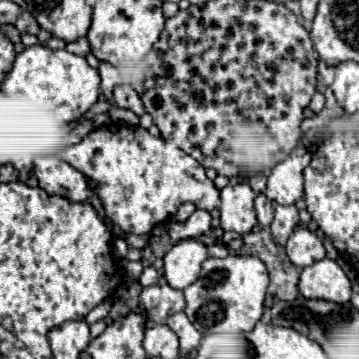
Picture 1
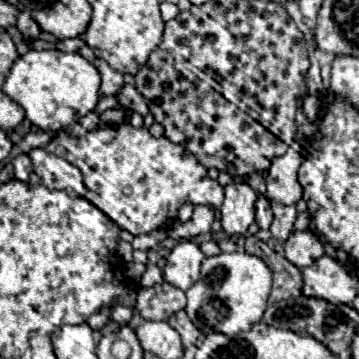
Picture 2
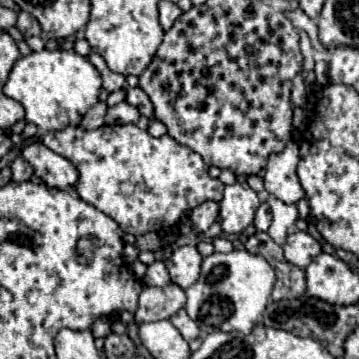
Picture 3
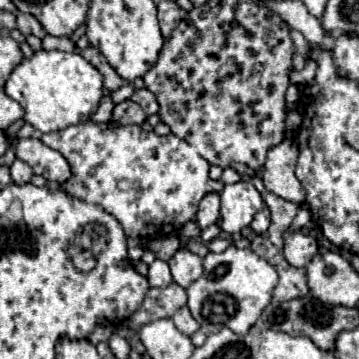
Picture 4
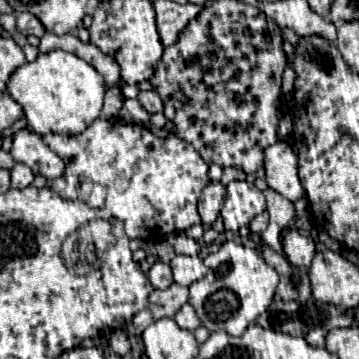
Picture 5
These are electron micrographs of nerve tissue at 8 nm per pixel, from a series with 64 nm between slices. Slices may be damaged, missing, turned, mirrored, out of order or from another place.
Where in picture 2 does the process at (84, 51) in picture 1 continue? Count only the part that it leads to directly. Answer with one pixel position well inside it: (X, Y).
(75, 45)

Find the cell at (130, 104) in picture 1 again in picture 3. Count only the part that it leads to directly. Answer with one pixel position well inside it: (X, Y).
(139, 100)

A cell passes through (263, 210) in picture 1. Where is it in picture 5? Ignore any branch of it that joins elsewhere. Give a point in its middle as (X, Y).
(258, 226)

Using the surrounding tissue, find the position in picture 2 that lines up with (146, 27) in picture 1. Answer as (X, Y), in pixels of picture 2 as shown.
(146, 27)

